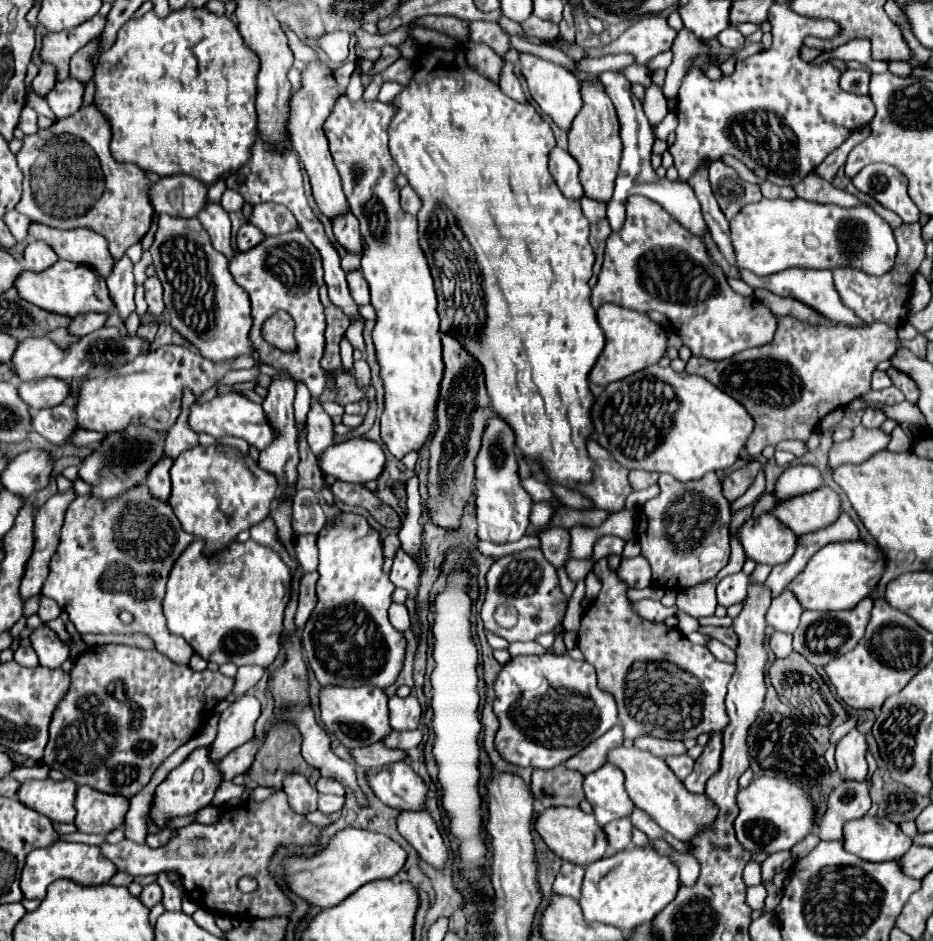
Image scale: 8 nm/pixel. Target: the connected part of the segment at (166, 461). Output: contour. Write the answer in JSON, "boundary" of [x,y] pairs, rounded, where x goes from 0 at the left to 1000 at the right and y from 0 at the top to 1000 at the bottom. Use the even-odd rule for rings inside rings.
{"boundary":[[[175,487],[166,497],[162,497],[160,508],[158,508],[158,519],[168,531],[181,531],[183,523],[183,510],[181,510],[181,497],[183,497],[183,487]]]}

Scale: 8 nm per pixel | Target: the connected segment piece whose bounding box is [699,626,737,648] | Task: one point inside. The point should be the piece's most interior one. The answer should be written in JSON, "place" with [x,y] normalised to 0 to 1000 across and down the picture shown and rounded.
{"place":[778,675]}

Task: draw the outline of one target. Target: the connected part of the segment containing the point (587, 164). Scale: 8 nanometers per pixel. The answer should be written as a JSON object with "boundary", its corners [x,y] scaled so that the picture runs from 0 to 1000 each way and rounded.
{"boundary":[[[627,87],[623,100],[625,115],[610,138],[610,164],[621,174],[621,193],[627,202],[627,208],[640,215],[653,215],[657,208],[657,193],[663,183],[663,166],[668,159],[663,145],[663,128],[655,104],[648,100],[646,89]]]}

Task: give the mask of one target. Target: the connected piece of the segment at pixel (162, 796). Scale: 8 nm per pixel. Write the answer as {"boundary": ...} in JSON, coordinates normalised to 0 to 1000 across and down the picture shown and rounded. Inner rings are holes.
{"boundary":[[[224,793],[209,795],[196,808],[196,812],[192,812],[188,818],[183,818],[183,823],[168,835],[164,857],[162,857],[162,867],[164,867],[166,876],[175,878],[177,871],[181,871],[185,867],[200,867],[200,865],[211,863],[211,861],[226,854],[226,850],[230,846],[230,840],[237,833],[237,825],[235,825],[233,812],[226,808],[224,801],[226,801]]]}

